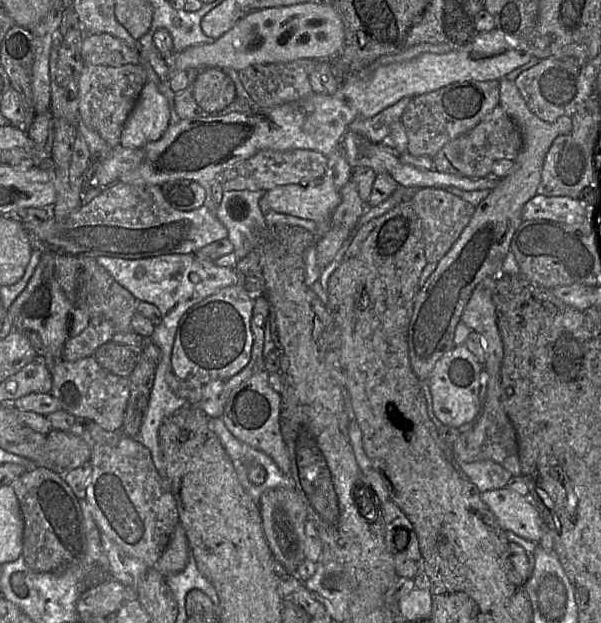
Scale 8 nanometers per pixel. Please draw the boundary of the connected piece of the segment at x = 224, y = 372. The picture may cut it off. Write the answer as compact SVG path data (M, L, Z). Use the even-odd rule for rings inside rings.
M239 283L224 287L189 308L181 317L173 343L171 368L182 380L206 384L231 378L249 362L253 345L251 319L255 297Z

